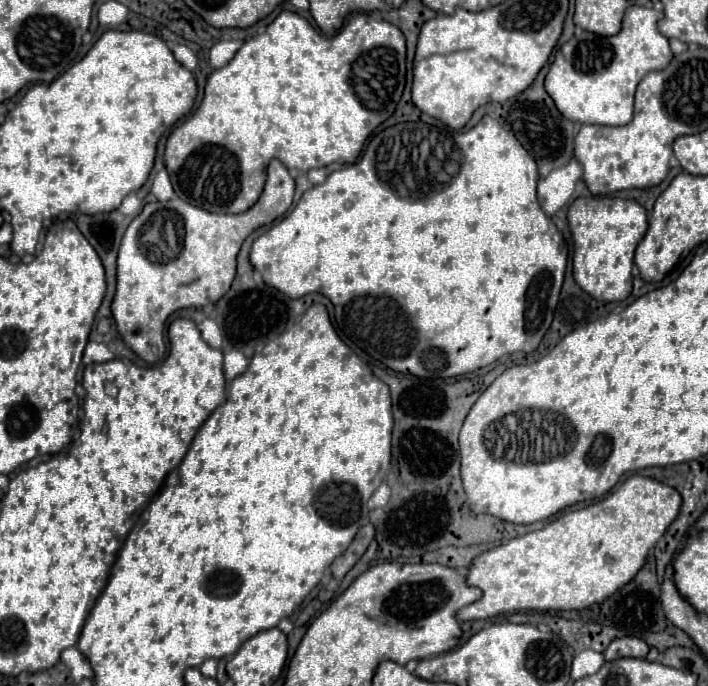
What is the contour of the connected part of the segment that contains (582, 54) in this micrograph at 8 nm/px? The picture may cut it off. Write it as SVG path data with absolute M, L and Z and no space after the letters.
M629 6L619 34L605 38L593 32L577 30L575 36L559 48L555 62L545 78L545 90L559 112L581 124L623 126L634 114L635 88L647 72L665 70L673 58L669 40L657 30L663 12L643 6Z

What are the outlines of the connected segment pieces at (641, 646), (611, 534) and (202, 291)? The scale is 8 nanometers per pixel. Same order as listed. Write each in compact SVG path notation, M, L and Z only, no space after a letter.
M625 636L625 638L613 640L603 652L603 656L605 656L605 662L611 662L619 658L645 658L647 652L649 652L649 646L645 644L645 640Z
M629 476L607 498L587 508L567 512L537 532L513 538L507 544L497 544L497 548L491 548L483 552L479 558L475 558L473 566L469 568L467 584L479 586L483 590L483 598L459 610L458 622L484 620L489 616L523 610L585 610L593 604L605 602L619 588L629 584L645 566L651 548L663 538L667 528L675 522L681 504L683 498L675 488L655 478Z
M271 160L267 166L267 182L261 198L253 208L243 214L213 214L203 208L195 208L179 198L169 202L151 202L145 204L143 212L129 224L117 258L117 292L111 304L113 318L117 322L117 330L125 344L145 362L155 364L165 356L163 328L167 318L183 308L203 308L207 304L215 304L233 284L237 270L237 254L245 238L255 232L259 226L269 226L277 218L281 218L293 202L295 180L289 170L279 162Z

